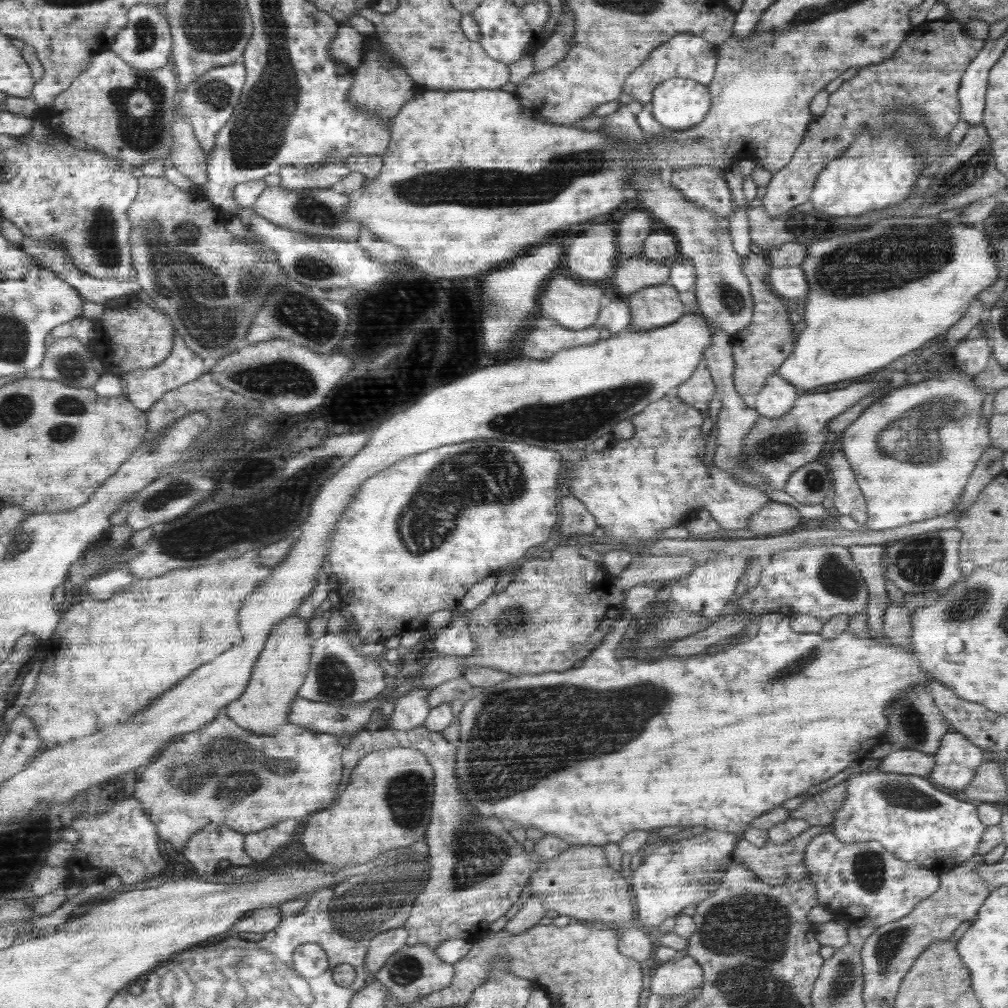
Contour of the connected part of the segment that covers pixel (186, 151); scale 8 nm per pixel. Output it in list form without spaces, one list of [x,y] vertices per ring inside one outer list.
[[[180,117],[174,127],[174,147],[172,155],[166,157],[165,165],[178,167],[199,186],[209,181],[209,159],[202,148],[202,142],[190,124],[190,120]]]

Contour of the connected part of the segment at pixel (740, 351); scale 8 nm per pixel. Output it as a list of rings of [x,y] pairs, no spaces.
[[[751,251],[742,258],[742,273],[750,280],[750,288],[754,296],[754,316],[752,322],[742,332],[731,336],[732,357],[735,363],[733,385],[740,398],[750,408],[754,408],[766,378],[776,373],[784,360],[791,356],[797,339],[788,320],[789,312],[767,284],[770,270],[766,253]]]

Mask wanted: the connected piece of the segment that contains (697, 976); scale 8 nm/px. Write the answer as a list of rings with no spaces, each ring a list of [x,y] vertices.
[[[686,954],[677,959],[657,963],[656,972],[651,978],[651,994],[662,997],[676,997],[700,987],[703,983],[703,968],[699,962]]]

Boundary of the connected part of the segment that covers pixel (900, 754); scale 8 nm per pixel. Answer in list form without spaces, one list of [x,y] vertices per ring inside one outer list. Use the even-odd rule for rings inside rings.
[[[895,750],[880,761],[876,770],[924,776],[935,766],[934,756],[916,750]]]

